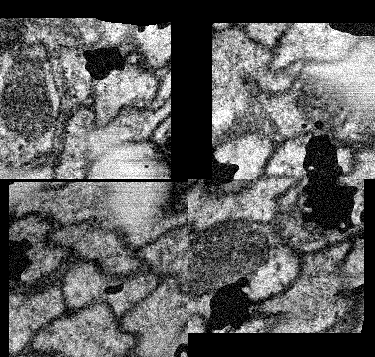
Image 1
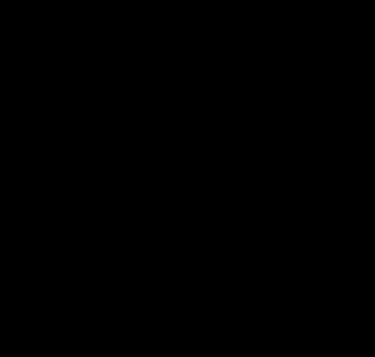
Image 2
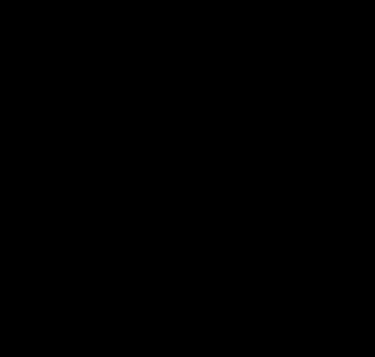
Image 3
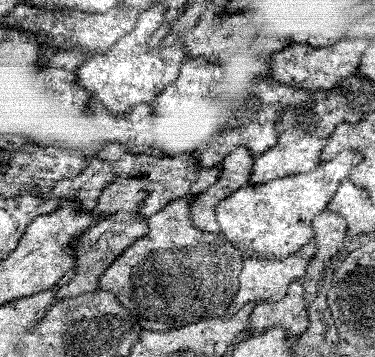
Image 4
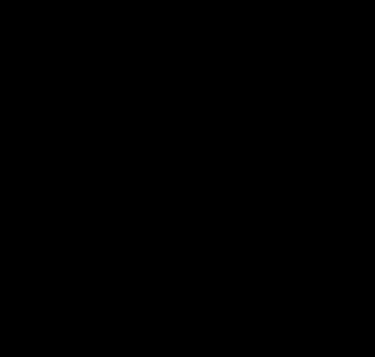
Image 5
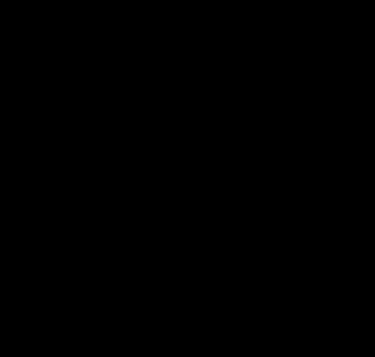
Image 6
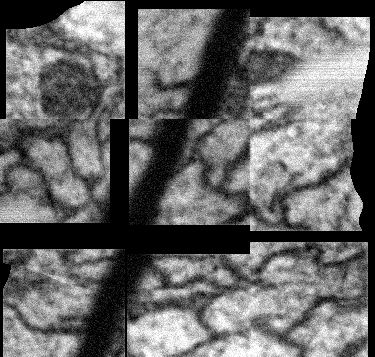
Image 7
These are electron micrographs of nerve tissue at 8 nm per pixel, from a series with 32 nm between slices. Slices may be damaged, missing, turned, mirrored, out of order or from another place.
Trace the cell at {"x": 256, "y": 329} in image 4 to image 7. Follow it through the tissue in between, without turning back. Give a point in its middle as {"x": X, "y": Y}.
{"x": 146, "y": 97}

